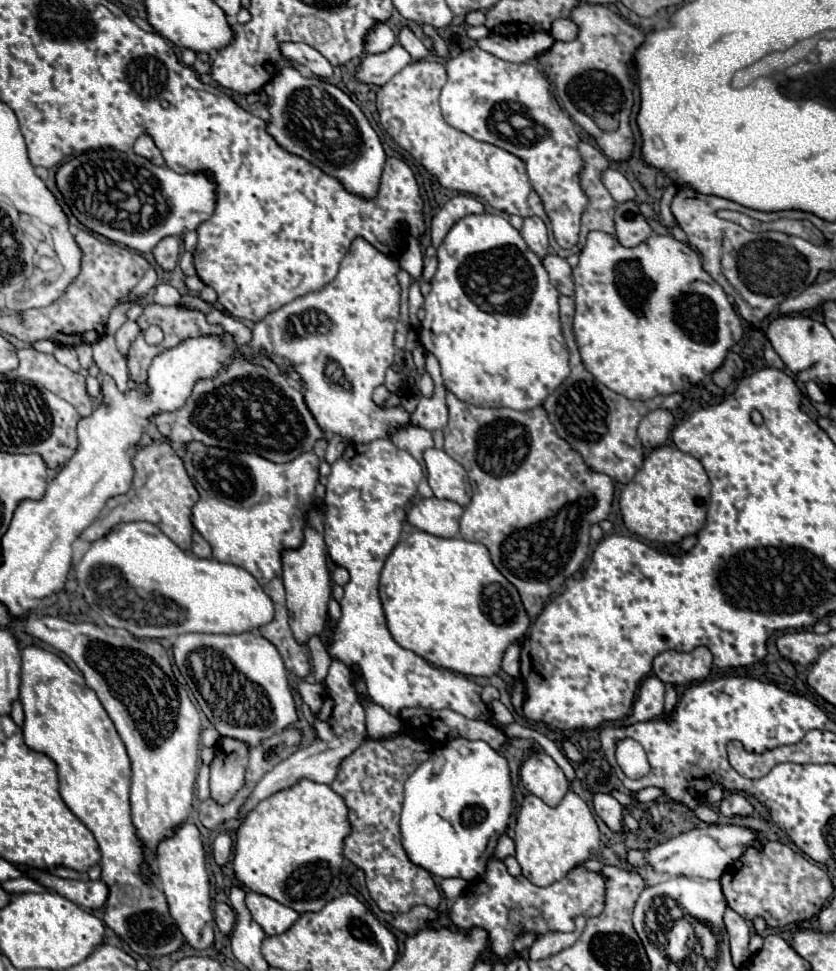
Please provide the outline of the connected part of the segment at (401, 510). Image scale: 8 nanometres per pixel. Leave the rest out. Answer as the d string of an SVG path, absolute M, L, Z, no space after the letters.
M373 440L369 444L349 444L345 448L345 452L341 454L341 458L331 466L331 474L327 476L327 484L325 484L327 492L325 492L325 500L323 500L323 504L325 504L325 544L327 544L327 552L329 552L331 560L337 566L345 568L351 578L345 586L345 596L341 600L343 616L331 636L331 644L327 644L327 652L331 656L335 656L337 660L343 660L343 664L347 664L347 666L357 664L361 668L361 674L365 676L367 694L371 696L371 700L375 704L383 706L393 716L397 716L401 708L419 706L419 708L427 708L427 710L449 708L467 718L489 720L491 712L481 700L479 684L475 684L473 680L469 680L457 672L429 664L419 654L399 646L387 630L385 614L383 614L379 592L377 592L379 574L385 564L385 558L399 542L403 522L407 518L409 502L417 494L417 484L421 482L421 478L423 478L421 464L409 452L395 448L395 444L391 444L391 440Z

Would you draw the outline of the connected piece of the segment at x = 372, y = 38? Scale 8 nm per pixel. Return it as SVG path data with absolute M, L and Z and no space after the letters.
M379 22L379 24L375 24L375 28L371 28L371 32L367 32L365 52L367 54L387 52L395 42L397 42L395 32L385 22Z

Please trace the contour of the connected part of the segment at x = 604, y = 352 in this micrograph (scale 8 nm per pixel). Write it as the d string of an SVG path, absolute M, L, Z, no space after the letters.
M591 232L587 238L587 244L583 248L583 252L579 254L579 264L577 268L573 268L573 282L575 282L575 320L573 320L573 332L577 338L577 346L583 358L585 368L599 380L603 382L607 388L611 388L617 394L623 394L625 398L631 400L649 400L655 396L663 396L663 394L673 394L673 392L683 392L683 382L687 378L689 384L697 384L701 382L707 374L713 374L725 360L729 348L733 346L733 334L729 330L729 324L725 320L725 312L723 312L723 302L727 302L727 294L723 292L723 288L703 270L701 266L701 258L699 254L675 240L673 236L651 236L647 242L635 246L635 248L623 248L617 238L607 236L605 232Z

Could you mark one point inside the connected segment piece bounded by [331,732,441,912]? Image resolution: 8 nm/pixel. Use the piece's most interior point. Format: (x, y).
(371, 780)

